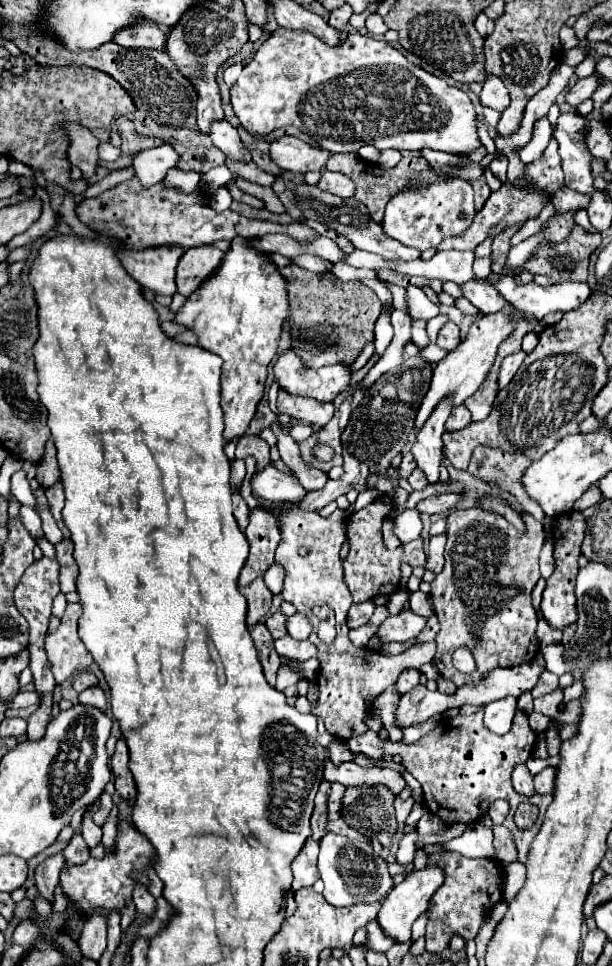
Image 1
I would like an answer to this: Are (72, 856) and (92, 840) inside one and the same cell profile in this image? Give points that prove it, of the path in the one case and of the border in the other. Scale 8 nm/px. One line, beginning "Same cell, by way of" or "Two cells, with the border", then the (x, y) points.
Two cells, with the border (89, 805), (89, 809), (83, 814), (81, 832), (90, 849)

